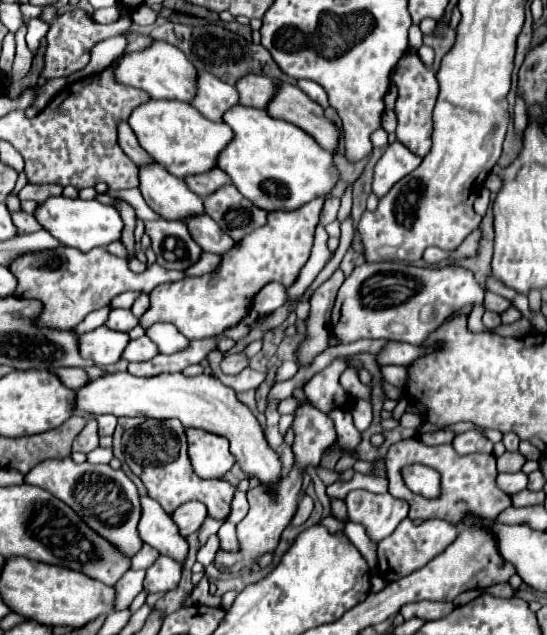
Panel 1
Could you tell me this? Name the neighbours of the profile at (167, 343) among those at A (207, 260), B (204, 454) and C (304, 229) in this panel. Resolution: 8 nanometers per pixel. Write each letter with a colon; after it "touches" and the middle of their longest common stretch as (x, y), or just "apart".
A: apart
B: apart
C: touches (173, 325)

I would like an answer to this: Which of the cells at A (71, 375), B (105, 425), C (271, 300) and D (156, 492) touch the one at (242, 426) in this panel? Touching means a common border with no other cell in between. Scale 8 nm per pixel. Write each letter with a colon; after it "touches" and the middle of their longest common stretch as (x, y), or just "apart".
A: touches (83, 386)
B: touches (110, 414)
C: apart
D: touches (168, 418)

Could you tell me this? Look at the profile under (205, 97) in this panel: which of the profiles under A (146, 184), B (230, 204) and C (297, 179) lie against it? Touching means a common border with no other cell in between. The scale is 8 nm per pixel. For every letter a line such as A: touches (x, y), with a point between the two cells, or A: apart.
A: apart
B: apart
C: touches (227, 110)

